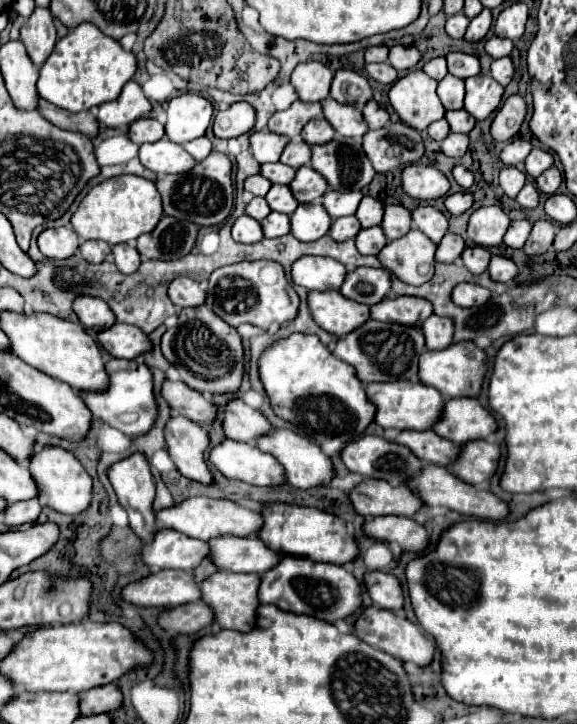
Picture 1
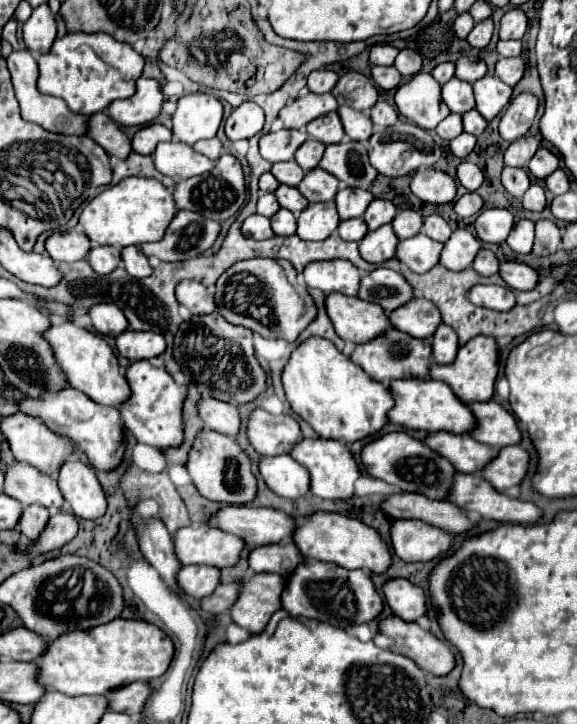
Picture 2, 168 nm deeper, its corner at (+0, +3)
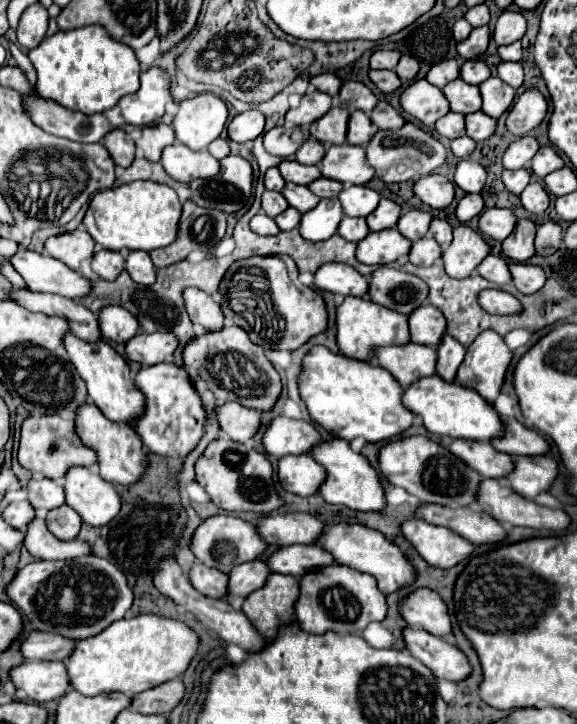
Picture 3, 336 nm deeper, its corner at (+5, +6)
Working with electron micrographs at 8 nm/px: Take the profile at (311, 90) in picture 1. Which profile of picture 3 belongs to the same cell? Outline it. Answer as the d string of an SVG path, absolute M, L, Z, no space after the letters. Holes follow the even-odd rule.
M322 72L318 76L312 76L310 82L320 90L320 92L326 92L330 96L336 96L340 86L342 86L342 80L334 74L334 72Z

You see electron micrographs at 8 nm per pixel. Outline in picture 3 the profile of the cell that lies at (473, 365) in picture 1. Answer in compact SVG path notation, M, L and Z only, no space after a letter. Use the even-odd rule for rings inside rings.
M486 330L472 346L468 346L468 354L460 366L456 382L478 390L490 404L494 404L512 358L514 352L506 346L504 338L494 330Z

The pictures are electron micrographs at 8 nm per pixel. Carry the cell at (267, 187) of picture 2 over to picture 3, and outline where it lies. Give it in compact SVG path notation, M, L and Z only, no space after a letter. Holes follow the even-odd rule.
M270 168L270 170L266 172L266 176L264 176L264 186L266 186L266 190L278 190L278 192L286 186L286 182L284 182L284 178L282 178L282 174L280 174L278 168Z

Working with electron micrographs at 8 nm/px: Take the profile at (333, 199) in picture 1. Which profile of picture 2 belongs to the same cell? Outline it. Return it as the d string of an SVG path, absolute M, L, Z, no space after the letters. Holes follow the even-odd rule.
M343 187L337 191L335 195L335 203L337 203L337 213L341 219L353 219L353 217L361 217L363 211L367 209L367 205L373 201L375 197L359 187Z

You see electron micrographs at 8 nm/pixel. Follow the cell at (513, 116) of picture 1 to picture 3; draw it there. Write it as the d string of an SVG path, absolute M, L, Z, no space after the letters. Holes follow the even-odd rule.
M526 90L520 98L514 100L514 106L508 114L506 128L514 136L524 136L544 120L548 112L548 102L538 90Z

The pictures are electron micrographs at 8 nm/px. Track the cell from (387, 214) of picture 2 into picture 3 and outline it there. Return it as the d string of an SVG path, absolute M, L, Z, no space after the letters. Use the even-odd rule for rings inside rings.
M382 198L382 204L378 204L378 208L366 218L368 228L372 232L394 228L396 222L398 222L398 218L400 218L400 212L402 212L402 208L396 202Z

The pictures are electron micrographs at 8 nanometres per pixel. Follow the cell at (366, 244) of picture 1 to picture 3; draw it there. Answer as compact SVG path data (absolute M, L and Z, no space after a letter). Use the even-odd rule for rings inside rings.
M388 228L382 232L370 232L362 242L358 242L356 258L362 264L392 264L410 252L412 244L398 232L398 228Z

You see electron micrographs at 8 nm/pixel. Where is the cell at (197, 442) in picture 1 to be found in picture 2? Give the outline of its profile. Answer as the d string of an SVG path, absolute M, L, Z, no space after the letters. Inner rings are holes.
M201 429L189 449L187 463L185 463L191 481L195 483L197 491L217 503L229 503L229 505L245 505L255 499L257 495L257 481L251 473L251 461L241 451L241 447L235 443L235 439L229 439L227 435L221 435L217 431ZM231 463L231 477L227 475Z

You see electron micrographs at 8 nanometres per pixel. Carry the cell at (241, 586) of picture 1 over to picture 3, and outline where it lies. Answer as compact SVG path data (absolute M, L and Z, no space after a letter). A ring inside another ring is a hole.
M272 574L266 586L246 596L242 612L250 622L266 636L274 636L278 628L288 626L294 616L294 604L298 600L298 578Z

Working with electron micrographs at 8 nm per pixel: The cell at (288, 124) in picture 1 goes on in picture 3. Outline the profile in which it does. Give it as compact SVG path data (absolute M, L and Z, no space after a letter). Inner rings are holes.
M318 90L314 94L306 94L302 98L302 104L286 114L286 126L294 128L294 126L304 126L304 124L308 126L308 124L316 122L330 110L330 102L332 102L332 98Z

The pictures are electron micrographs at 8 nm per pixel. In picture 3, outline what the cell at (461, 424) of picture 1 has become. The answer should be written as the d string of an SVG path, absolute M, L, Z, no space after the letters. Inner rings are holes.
M502 416L502 420L506 424L506 434L500 440L492 440L496 450L510 456L544 456L550 452L550 444L540 432L530 430L508 416Z

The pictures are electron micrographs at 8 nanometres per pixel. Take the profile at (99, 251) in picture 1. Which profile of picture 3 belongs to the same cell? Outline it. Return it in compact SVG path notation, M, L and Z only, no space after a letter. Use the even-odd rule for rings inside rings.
M98 250L92 258L92 270L98 274L102 280L116 280L118 274L124 270L124 256L120 252L106 252Z

